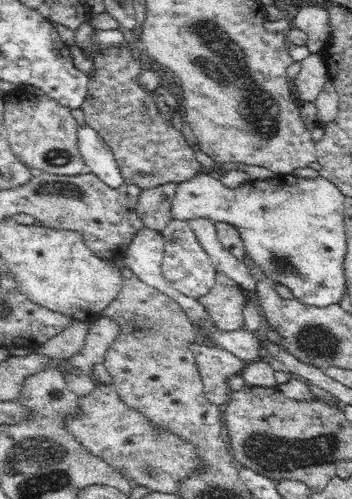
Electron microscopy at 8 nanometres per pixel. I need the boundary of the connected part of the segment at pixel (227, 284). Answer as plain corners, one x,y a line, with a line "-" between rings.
217,272
212,291
198,299
213,317
213,329
234,331
244,325
244,289
228,276

